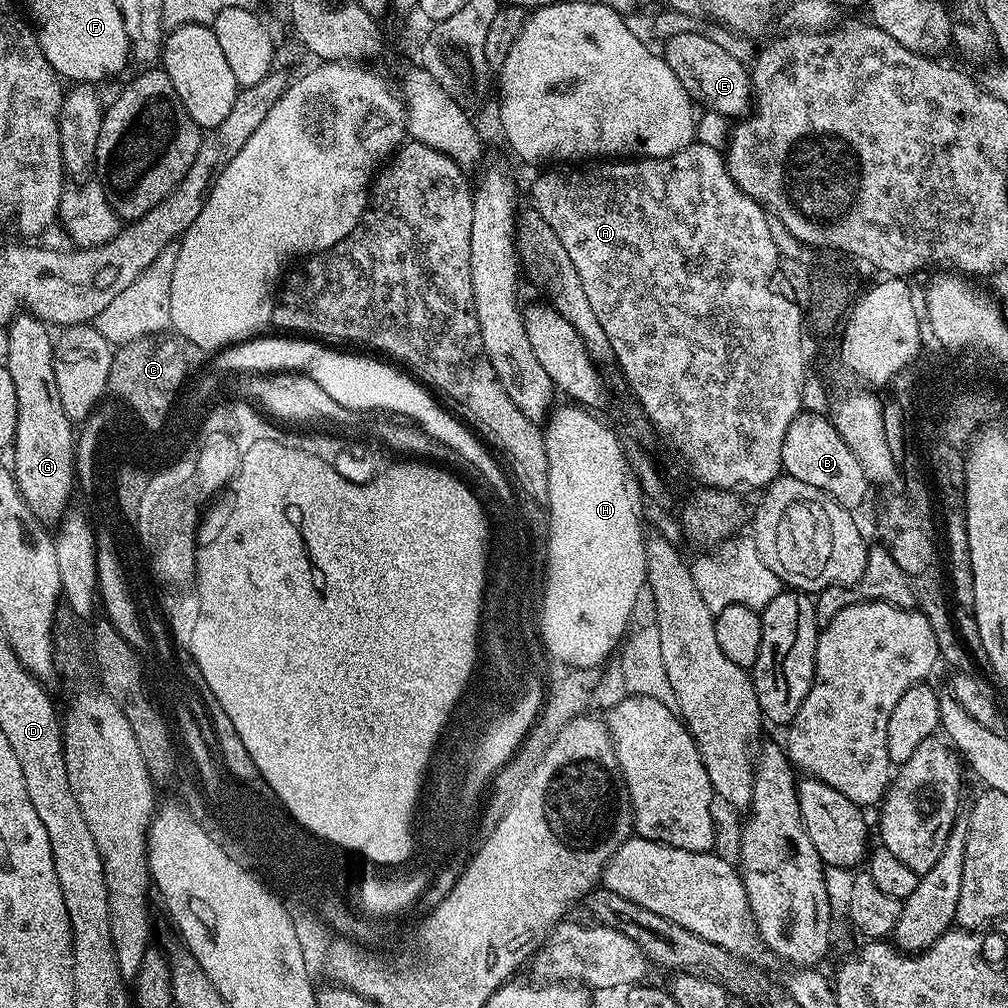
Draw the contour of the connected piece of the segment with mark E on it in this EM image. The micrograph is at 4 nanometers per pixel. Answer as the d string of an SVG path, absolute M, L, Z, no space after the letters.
M693 30L665 39L664 48L662 47L665 62L677 75L683 89L690 94L693 103L707 111L722 114L729 120L745 117L754 102L749 69L745 63L736 60L724 50L711 35L698 32Z

